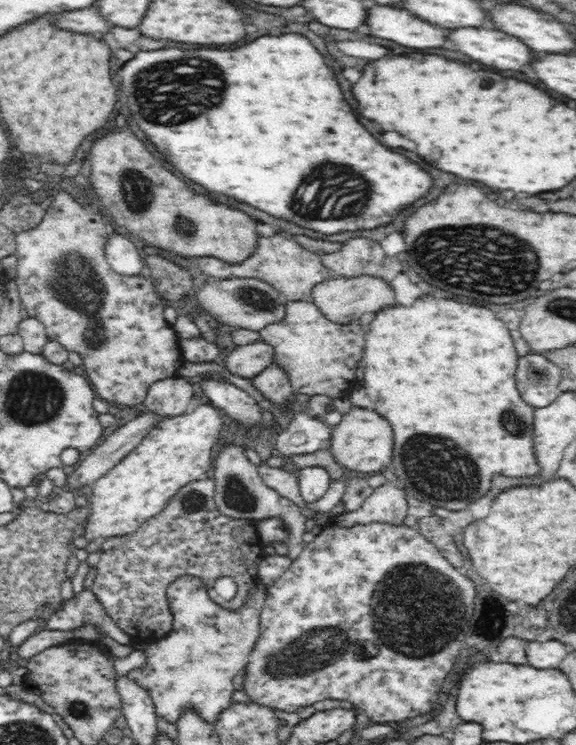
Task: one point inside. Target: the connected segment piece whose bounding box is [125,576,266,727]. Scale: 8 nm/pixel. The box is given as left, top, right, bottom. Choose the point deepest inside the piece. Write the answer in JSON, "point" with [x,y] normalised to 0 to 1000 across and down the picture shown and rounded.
{"point":[359,866]}

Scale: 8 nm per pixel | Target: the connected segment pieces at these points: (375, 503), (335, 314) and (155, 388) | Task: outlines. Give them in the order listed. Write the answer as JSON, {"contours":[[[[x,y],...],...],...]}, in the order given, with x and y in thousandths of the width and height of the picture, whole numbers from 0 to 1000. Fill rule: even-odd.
{"contours":[[[[675,650],[658,652],[646,666],[627,677],[618,687],[580,694],[587,705],[641,703],[663,701],[684,705],[701,705],[708,695],[708,666],[694,652]]],[[[642,369],[576,373],[563,381],[552,381],[552,385],[542,392],[538,403],[559,415],[569,428],[590,434],[602,434],[606,430],[625,426],[627,421],[635,421],[635,419],[655,420],[665,413],[693,408],[684,385],[674,377]]],[[[313,505],[274,510],[259,521],[250,534],[252,549],[286,558],[316,557],[337,532],[328,513]]]]}

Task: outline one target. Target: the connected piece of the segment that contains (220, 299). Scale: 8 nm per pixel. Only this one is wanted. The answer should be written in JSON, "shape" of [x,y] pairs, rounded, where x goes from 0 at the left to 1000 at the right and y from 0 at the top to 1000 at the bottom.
{"shape":[[[446,373],[365,374],[342,392],[340,400],[354,416],[394,438],[405,436],[451,446],[476,435],[493,435],[493,430],[497,430],[500,401],[465,380]]]}

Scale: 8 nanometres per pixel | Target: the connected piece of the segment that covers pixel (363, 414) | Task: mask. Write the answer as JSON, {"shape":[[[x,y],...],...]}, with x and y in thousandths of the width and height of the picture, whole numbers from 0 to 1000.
{"shape":[[[609,545],[594,566],[575,573],[569,609],[580,620],[604,634],[649,634],[677,626],[682,588],[675,569],[648,550],[622,549]]]}

